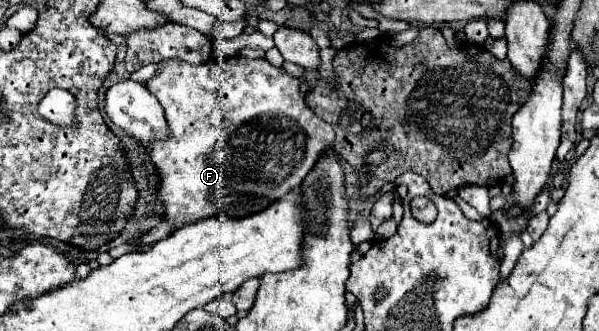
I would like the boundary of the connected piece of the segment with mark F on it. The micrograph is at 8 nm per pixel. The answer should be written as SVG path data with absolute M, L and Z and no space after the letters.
M231 56L231 58L217 58L217 60L211 60L211 62L205 62L205 64L187 64L187 62L169 60L163 66L163 70L159 72L159 76L151 78L149 84L145 84L145 86L161 102L161 106L165 110L167 124L169 124L167 138L151 142L151 160L157 166L157 172L159 172L159 178L161 178L159 198L165 204L165 216L169 220L173 220L175 224L189 224L189 222L195 222L195 220L201 220L201 218L207 218L207 216L213 216L213 214L247 216L247 214L253 214L253 212L259 212L259 210L267 208L273 200L283 198L291 188L299 186L305 180L305 176L313 170L317 160L335 142L333 126L327 124L325 120L321 120L313 110L309 110L305 106L305 100L299 94L299 80L293 78L291 74L287 74L283 68L275 68L265 58L251 60L251 58L243 58L243 56Z

